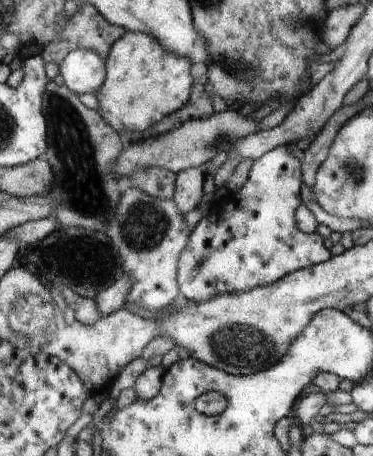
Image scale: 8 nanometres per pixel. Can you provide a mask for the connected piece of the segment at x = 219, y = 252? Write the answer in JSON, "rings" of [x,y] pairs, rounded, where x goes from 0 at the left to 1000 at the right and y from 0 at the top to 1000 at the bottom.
{"rings":[[[748,318],[743,325],[724,329],[716,338],[708,338],[700,346],[681,353],[676,368],[670,368],[670,382],[665,382],[660,404],[654,404],[638,421],[614,428],[606,436],[611,445],[601,447],[595,461],[571,456],[566,467],[558,469],[558,474],[547,474],[542,482],[531,487],[531,493],[509,509],[499,548],[488,555],[477,581],[480,634],[485,636],[488,649],[504,656],[504,660],[536,664],[563,654],[574,654],[584,643],[619,645],[622,638],[665,638],[668,634],[681,634],[692,627],[729,625],[759,612],[772,599],[812,592],[823,586],[845,586],[847,581],[871,575],[869,561],[890,561],[890,557],[869,544],[869,535],[863,535],[866,520],[855,511],[815,513],[815,509],[799,500],[791,474],[810,450],[810,439],[804,439],[804,412],[810,412],[810,399],[804,399],[804,351],[788,346],[767,322],[769,320]]]}

